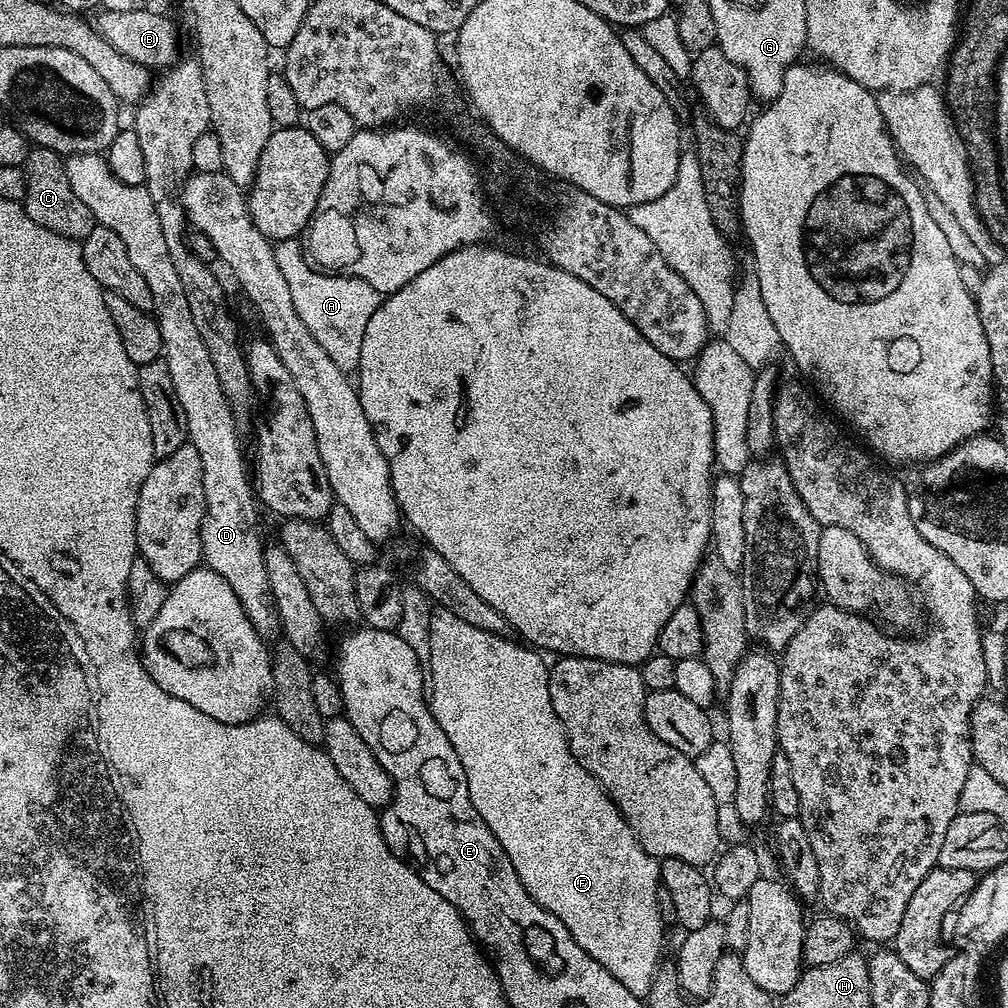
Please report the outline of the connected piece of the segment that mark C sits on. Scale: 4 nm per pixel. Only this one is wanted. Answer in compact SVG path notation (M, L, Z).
M33 147L22 165L26 174L26 194L22 203L28 217L38 222L38 226L46 226L46 230L83 242L94 227L94 221L90 210L86 210L86 205L74 195L74 189L66 178L64 162L65 157L54 150Z

